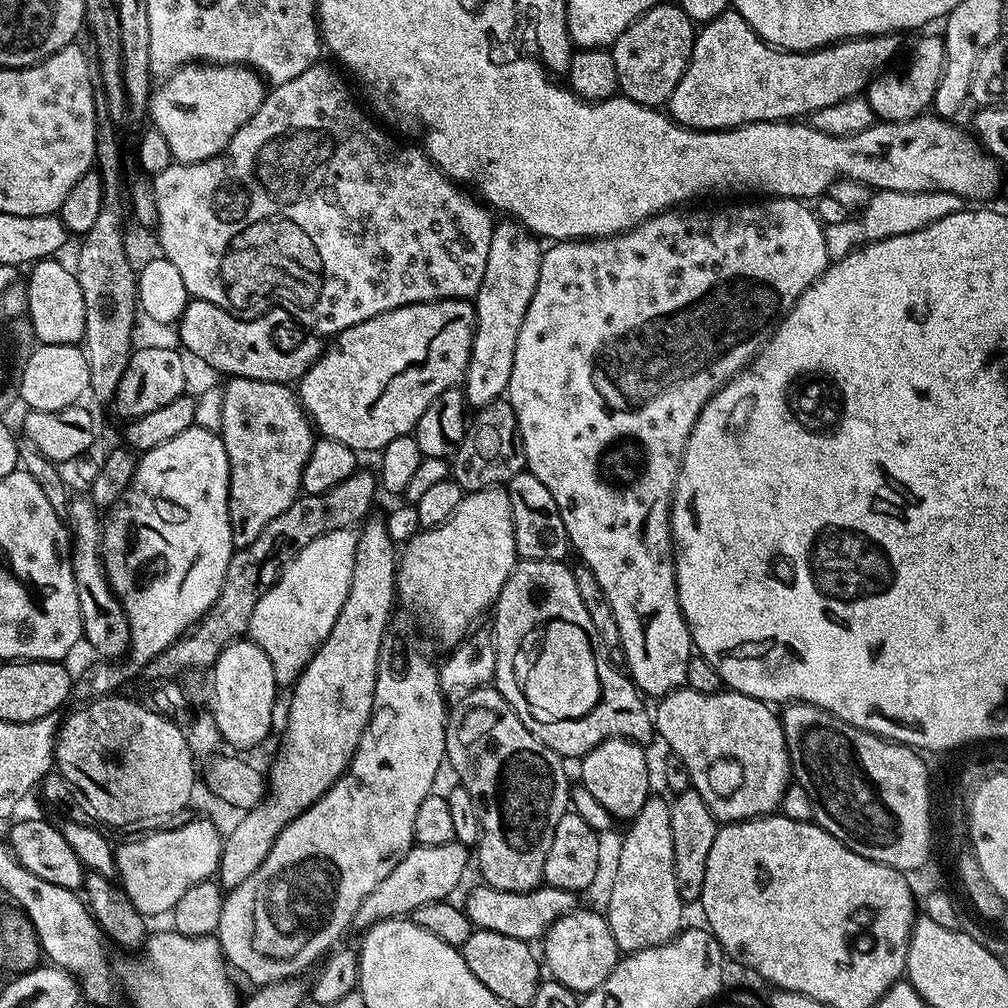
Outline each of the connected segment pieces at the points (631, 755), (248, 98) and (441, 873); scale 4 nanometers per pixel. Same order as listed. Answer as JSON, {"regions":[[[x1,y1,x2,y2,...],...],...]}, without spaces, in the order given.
{"regions":[[[607,740,587,752,579,764,579,783,584,785,617,821,633,821,650,795,643,747,635,740]],[[189,62,153,87,152,97,148,99,148,116,151,127,157,128,170,145,173,161,197,164,227,149,234,134,254,118,265,95,265,81,254,68]],[[457,842,442,846,416,844,404,855,402,862,398,862,398,866,394,866,394,870,390,870,390,874,386,874,386,878,382,878,382,882,378,882,370,894,366,894,356,912,355,927,367,930,383,920,411,917,418,906,448,900,451,892,459,886,468,864,470,868,470,852,465,845]]]}

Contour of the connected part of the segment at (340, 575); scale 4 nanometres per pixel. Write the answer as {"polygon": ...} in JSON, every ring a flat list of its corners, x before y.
{"polygon":[[351,528,330,530,326,534,315,536,310,546,303,548,285,566,275,586,266,590,266,594,262,594,258,606,254,606,247,635,255,644,262,646,262,650,266,650,270,662,276,666,277,673,284,675,285,672,289,678,299,676,313,652,330,634,334,618,338,618,338,610,342,610,342,602,346,602,350,594,350,578,354,578,354,550,357,546,358,535]]}

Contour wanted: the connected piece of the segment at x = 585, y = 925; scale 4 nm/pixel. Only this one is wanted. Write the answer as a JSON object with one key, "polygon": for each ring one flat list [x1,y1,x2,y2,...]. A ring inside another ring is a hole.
{"polygon":[[577,910,566,914,562,918,558,918,558,922,550,925,548,933,542,937,543,944,544,956,542,952,542,960,546,965,547,971,548,968,552,971,549,972,551,979,562,982,571,992,577,994,593,992,598,986,602,986,602,982,606,982,606,978,616,968,618,949,615,944,614,935,611,934,608,921,605,920,605,917,600,912]]}

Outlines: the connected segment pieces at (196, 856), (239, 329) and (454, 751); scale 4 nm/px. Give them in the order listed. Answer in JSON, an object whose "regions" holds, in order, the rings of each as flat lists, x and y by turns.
{"regions":[[[192,820,165,832,152,832,125,844,117,843,114,853,119,887,145,918,171,913,178,898,190,886,213,879,219,873,221,847,222,832,208,820]],[[189,299,186,310,180,315,179,328,179,347,189,357,197,356,206,367,225,372,225,377,237,376,258,382,295,385,326,347,319,332,309,332,291,312,283,310,269,310,253,320,241,320,239,316,214,306,214,302]],[[485,686,482,688,470,688,463,693,464,696,456,704,456,709,448,712,448,729,446,730,446,757,447,767,452,767,456,771,459,787,466,790,466,794,470,794,470,798,474,798,474,810,478,810,478,822,480,823,479,840,474,845,474,864,480,867,479,879,483,883,489,884,492,888,498,890,506,890,507,892,532,892,535,888,541,887,544,878,544,867,546,866,546,854,550,854,550,842,554,842,554,830,558,827,558,822,562,822,562,818,570,810,568,772,564,769,565,761,554,750,550,750,538,738,534,738,534,734,530,734,530,730,526,730,526,726,522,722,522,718,518,718,516,711,510,706,510,702,506,702,506,698,502,698,502,694,495,686]]]}

